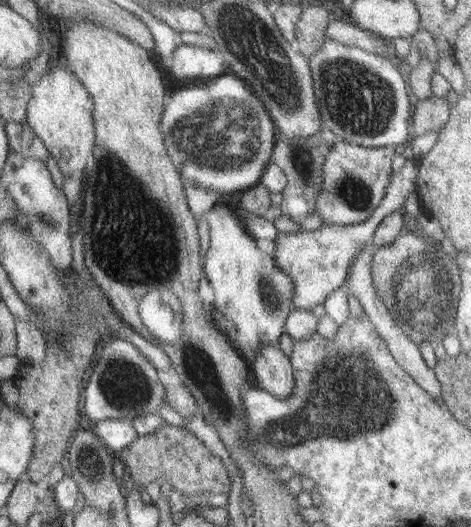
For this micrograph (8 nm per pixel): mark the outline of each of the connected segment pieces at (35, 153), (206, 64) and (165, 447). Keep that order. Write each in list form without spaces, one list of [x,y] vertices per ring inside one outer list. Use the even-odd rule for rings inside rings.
[[[6,121],[4,130],[12,150],[15,150],[16,153],[20,153],[20,155],[27,159],[34,157],[47,164],[50,155],[48,149],[42,142],[42,139],[36,136],[27,121],[23,123]]]
[[[182,44],[173,51],[173,63],[169,69],[180,80],[196,76],[220,76],[226,70],[220,54],[209,48]]]
[[[162,423],[158,431],[146,435],[138,435],[124,451],[116,454],[120,467],[128,467],[134,484],[146,489],[148,483],[157,479],[162,483],[169,480],[174,484],[171,490],[184,498],[201,492],[224,494],[229,496],[232,488],[226,466],[220,457],[212,452],[190,431],[176,425]]]

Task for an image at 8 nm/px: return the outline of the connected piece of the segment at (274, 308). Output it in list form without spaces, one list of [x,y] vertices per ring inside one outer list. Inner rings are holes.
[[[218,206],[204,216],[210,225],[210,250],[204,258],[204,277],[214,289],[213,303],[215,310],[222,312],[222,327],[229,342],[239,354],[254,355],[251,366],[259,388],[268,391],[276,403],[281,404],[295,386],[289,357],[278,346],[289,311],[293,309],[293,283],[271,256],[260,252],[235,215],[226,206]]]

